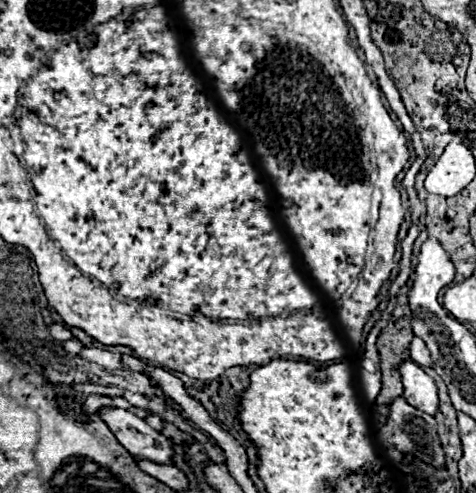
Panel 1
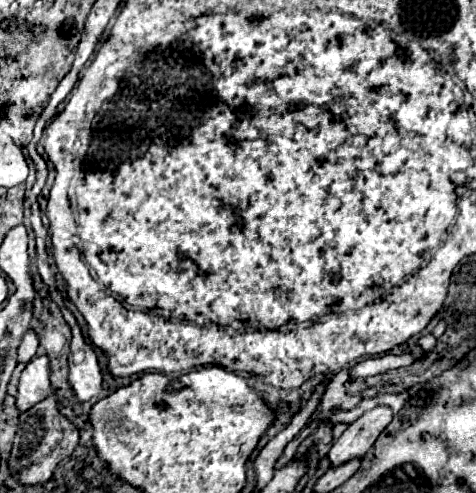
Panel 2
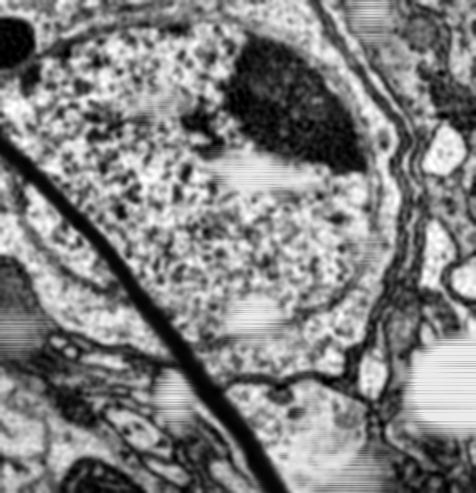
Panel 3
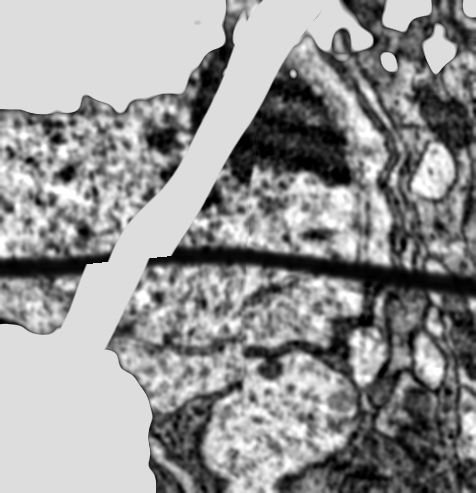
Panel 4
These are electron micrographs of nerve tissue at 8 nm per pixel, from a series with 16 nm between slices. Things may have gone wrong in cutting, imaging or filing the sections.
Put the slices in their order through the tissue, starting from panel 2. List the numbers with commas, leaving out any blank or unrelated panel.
2, 3, 1, 4

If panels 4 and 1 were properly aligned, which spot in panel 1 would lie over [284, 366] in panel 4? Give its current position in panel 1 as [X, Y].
[332, 376]

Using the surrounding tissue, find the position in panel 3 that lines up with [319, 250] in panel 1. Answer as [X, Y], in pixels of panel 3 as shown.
[322, 239]

